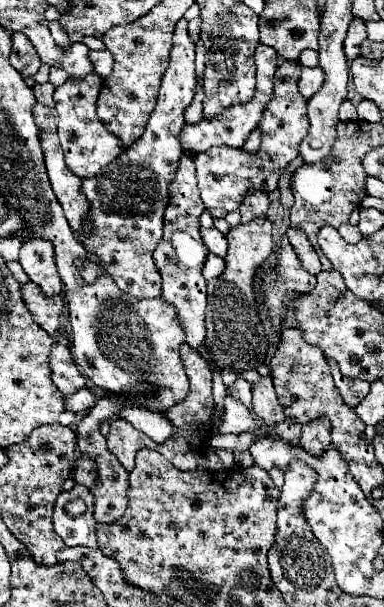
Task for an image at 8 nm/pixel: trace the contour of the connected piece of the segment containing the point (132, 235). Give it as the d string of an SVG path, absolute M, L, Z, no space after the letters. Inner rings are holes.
M184 17L176 23L174 47L170 51L170 63L168 63L168 69L162 77L158 101L156 101L154 111L150 113L144 135L134 145L130 145L130 149L126 149L126 153L120 155L120 159L116 159L114 163L104 167L98 175L82 181L82 193L88 197L92 211L88 217L90 219L90 239L80 239L80 243L96 259L86 261L86 263L78 261L76 265L82 267L80 273L82 273L82 277L86 277L86 283L94 281L100 271L108 271L120 289L124 289L126 293L130 293L138 299L160 297L160 275L158 275L158 269L154 267L152 251L162 239L162 217L164 217L164 209L168 205L168 183L174 179L174 171L176 171L178 159L182 155L178 133L184 127L184 111L194 97L194 85L196 85L196 75L194 75L194 49L196 49L196 45L188 35L186 23L188 21Z

